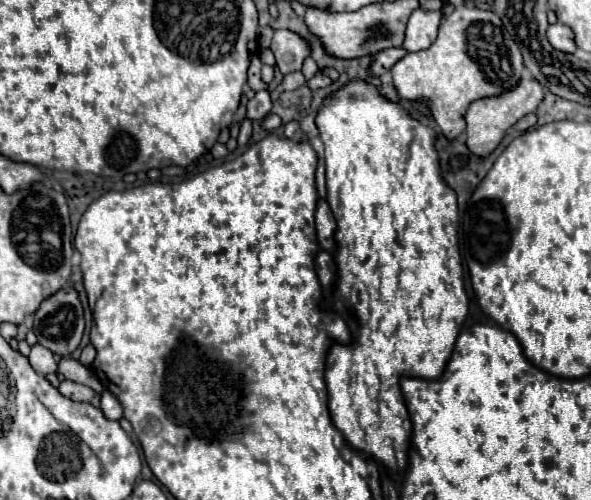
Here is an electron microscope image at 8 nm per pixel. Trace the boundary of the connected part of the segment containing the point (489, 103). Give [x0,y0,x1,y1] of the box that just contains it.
[465,77,545,157]

